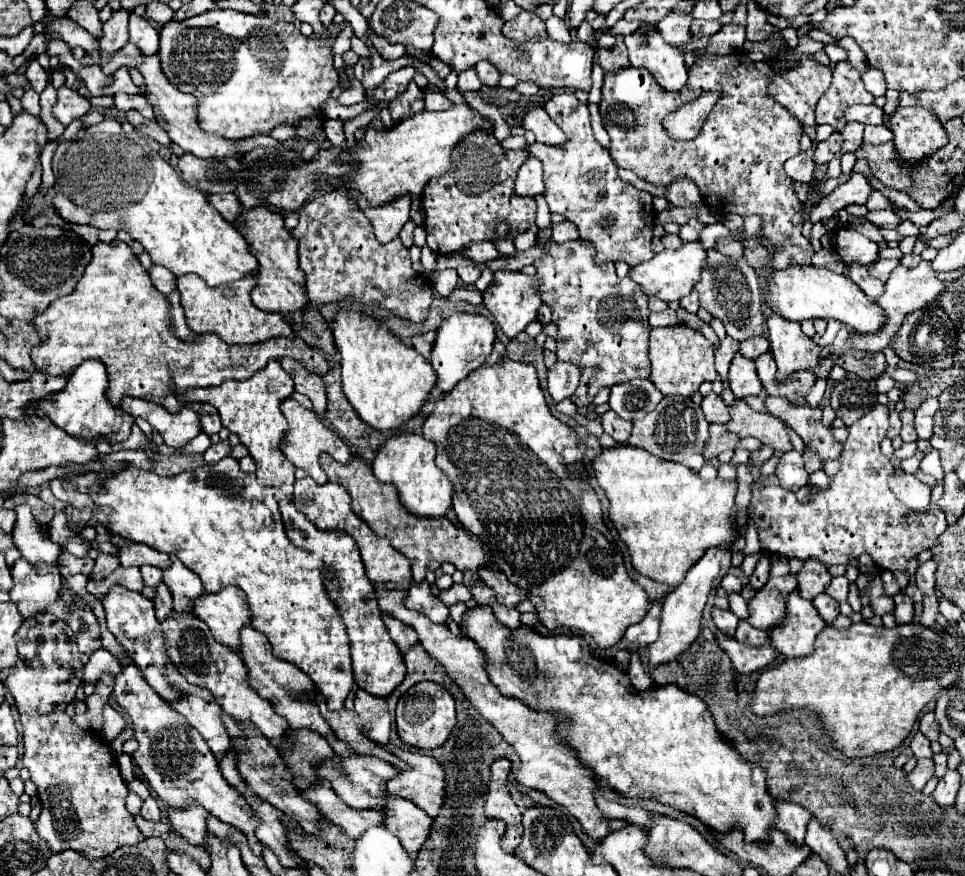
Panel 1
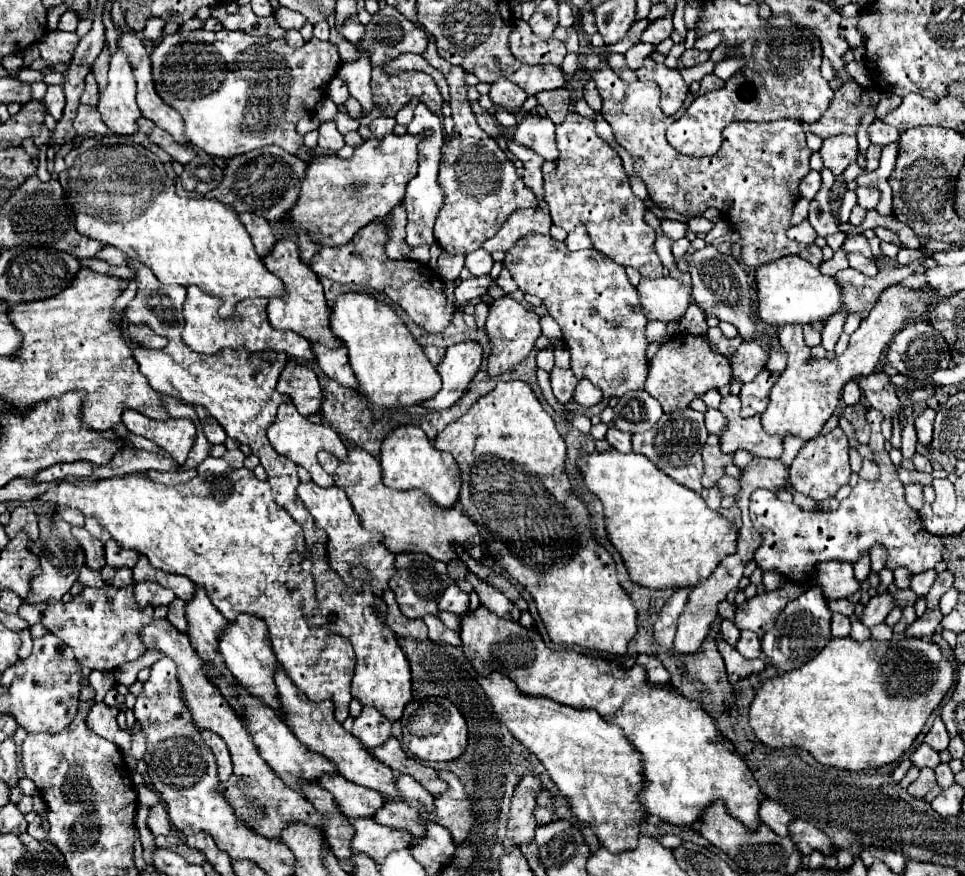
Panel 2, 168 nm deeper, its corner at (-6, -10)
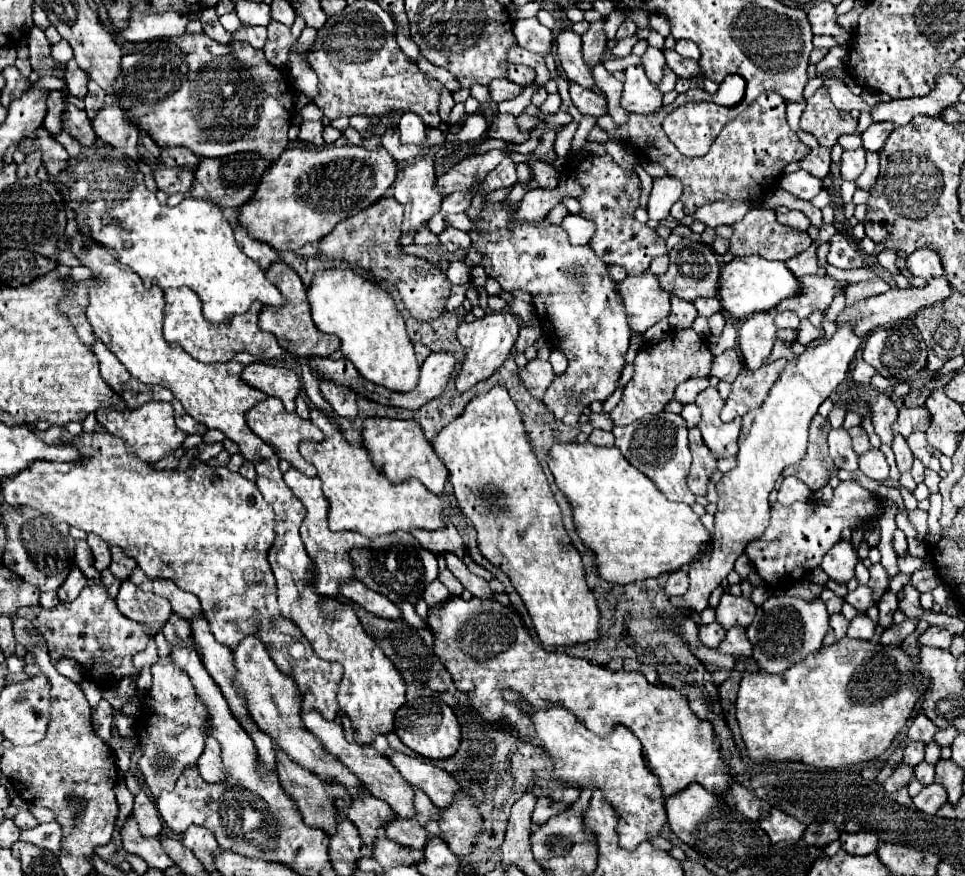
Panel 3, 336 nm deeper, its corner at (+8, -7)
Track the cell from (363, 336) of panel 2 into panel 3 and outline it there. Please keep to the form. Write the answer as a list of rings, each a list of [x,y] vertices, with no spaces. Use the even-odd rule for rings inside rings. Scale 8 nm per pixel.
[[[331,267],[331,269],[319,269],[313,275],[313,281],[307,289],[307,301],[311,305],[311,315],[313,315],[317,329],[323,333],[333,333],[341,339],[343,357],[355,365],[355,369],[361,373],[361,377],[365,377],[367,381],[371,381],[375,385],[387,387],[391,391],[409,391],[409,389],[413,389],[413,385],[417,385],[419,365],[415,359],[413,343],[407,337],[405,321],[403,321],[399,309],[395,307],[395,301],[389,295],[389,291],[385,291],[381,285],[365,279],[351,267]]]

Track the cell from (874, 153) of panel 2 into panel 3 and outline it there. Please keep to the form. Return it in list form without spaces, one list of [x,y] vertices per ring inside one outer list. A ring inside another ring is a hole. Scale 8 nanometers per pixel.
[[[855,149],[855,151],[843,151],[841,155],[841,177],[845,181],[855,181],[861,171],[865,169],[865,149]]]

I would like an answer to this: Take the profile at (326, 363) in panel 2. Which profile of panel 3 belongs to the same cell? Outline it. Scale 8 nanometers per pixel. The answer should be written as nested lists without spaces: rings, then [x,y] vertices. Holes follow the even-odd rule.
[[[321,381],[319,383],[323,399],[333,407],[333,411],[339,417],[345,419],[355,419],[357,417],[357,395],[351,389],[341,389],[339,385],[333,385],[331,381]]]

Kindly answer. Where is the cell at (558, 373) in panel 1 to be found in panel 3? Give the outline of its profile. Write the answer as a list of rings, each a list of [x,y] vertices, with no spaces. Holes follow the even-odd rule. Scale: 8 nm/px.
[[[539,357],[533,359],[533,361],[529,361],[525,367],[517,369],[517,373],[519,373],[521,383],[529,391],[529,395],[535,397],[535,399],[543,399],[543,393],[547,391],[547,387],[555,379],[555,373],[551,369],[551,363],[549,361],[543,361]]]

